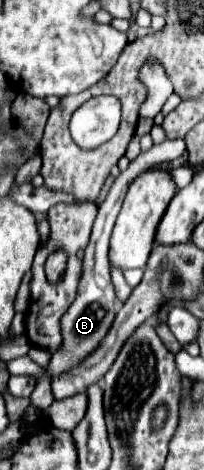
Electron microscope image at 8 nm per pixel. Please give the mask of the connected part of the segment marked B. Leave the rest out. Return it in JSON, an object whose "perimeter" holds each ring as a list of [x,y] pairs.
{"perimeter":[[[167,140],[159,146],[153,146],[147,152],[141,152],[125,172],[119,174],[119,178],[115,180],[115,184],[111,186],[105,202],[99,204],[99,214],[95,218],[93,224],[93,232],[89,238],[89,244],[85,248],[85,256],[83,256],[83,272],[79,278],[79,290],[77,290],[77,298],[73,302],[73,306],[69,306],[69,310],[63,314],[61,318],[61,350],[51,352],[51,360],[49,366],[45,366],[45,376],[49,380],[57,378],[57,374],[63,374],[65,370],[71,370],[73,366],[81,364],[89,354],[93,354],[93,350],[97,350],[97,346],[101,346],[101,342],[105,340],[105,334],[109,334],[109,326],[113,324],[115,318],[115,288],[111,282],[111,274],[109,274],[109,260],[107,260],[107,248],[109,248],[109,236],[115,224],[115,218],[121,210],[123,204],[123,196],[127,192],[127,186],[145,170],[153,168],[155,164],[163,164],[163,162],[171,162],[175,158],[179,158],[183,154],[183,140]]]}

